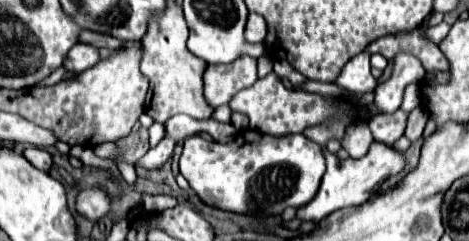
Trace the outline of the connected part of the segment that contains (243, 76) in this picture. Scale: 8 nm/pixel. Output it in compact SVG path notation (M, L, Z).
M243 56L231 64L209 64L205 70L205 98L217 108L229 104L231 98L257 82L257 58Z

